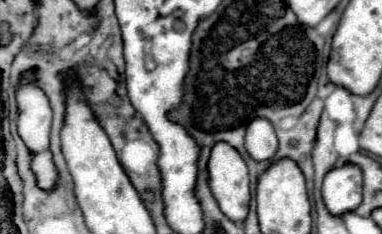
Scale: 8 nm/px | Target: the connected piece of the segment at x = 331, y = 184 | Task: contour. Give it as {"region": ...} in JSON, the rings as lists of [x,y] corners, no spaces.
{"region":[[[343,164],[325,174],[323,202],[331,214],[341,216],[361,204],[363,174],[357,164]]]}

